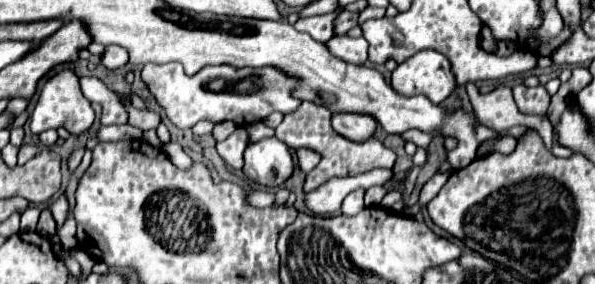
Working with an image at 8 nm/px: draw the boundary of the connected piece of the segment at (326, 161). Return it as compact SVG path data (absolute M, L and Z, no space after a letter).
M301 103L301 107L297 107L297 111L285 115L281 127L275 129L275 137L281 139L287 145L295 145L295 149L299 147L309 147L315 149L321 155L321 163L307 173L305 183L303 183L303 191L309 193L315 187L319 187L321 183L329 181L331 177L349 177L349 175L359 175L359 173L367 173L371 169L383 167L383 169L391 169L395 163L395 153L391 149L387 149L381 141L377 141L375 137L365 141L365 143L353 143L341 135L337 135L331 127L331 113L315 103Z

